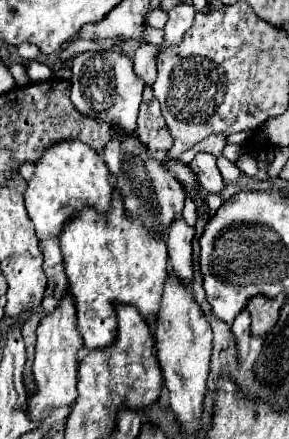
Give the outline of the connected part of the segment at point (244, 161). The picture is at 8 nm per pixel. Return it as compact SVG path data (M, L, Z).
M242 154L234 164L236 164L236 166L240 168L240 172L244 172L246 176L254 176L256 170L258 170L256 158L252 158L252 156L248 156L248 154Z

